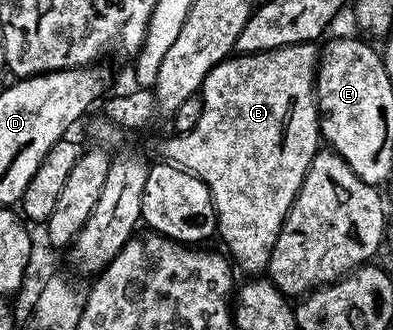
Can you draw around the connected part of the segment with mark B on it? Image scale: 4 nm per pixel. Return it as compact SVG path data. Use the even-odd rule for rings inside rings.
M292 43L274 51L254 55L237 53L224 59L203 81L199 92L201 112L195 129L185 135L174 134L173 139L161 143L162 160L190 171L207 185L217 211L216 234L225 242L224 250L236 270L246 271L249 277L260 276L268 268L281 227L319 150L315 94L318 58L319 51L313 43Z

